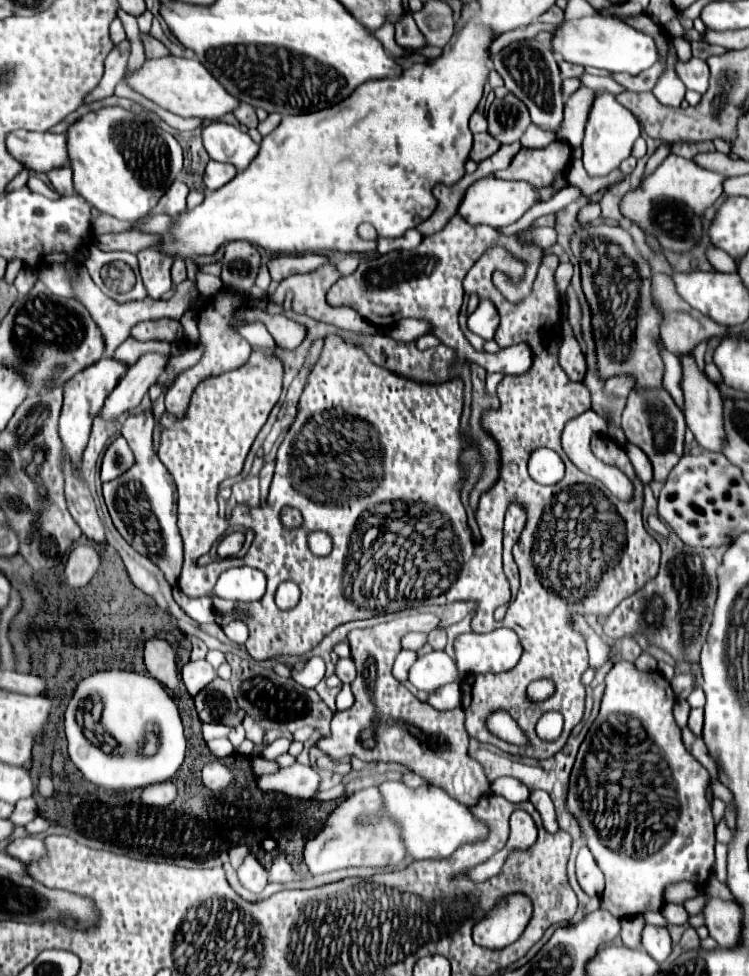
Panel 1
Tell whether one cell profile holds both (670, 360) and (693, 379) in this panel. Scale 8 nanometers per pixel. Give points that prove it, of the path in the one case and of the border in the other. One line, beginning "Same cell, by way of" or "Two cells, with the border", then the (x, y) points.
Two cells, with the border (681, 357), (683, 369), (682, 390), (684, 392), (685, 401), (685, 407), (683, 410)

